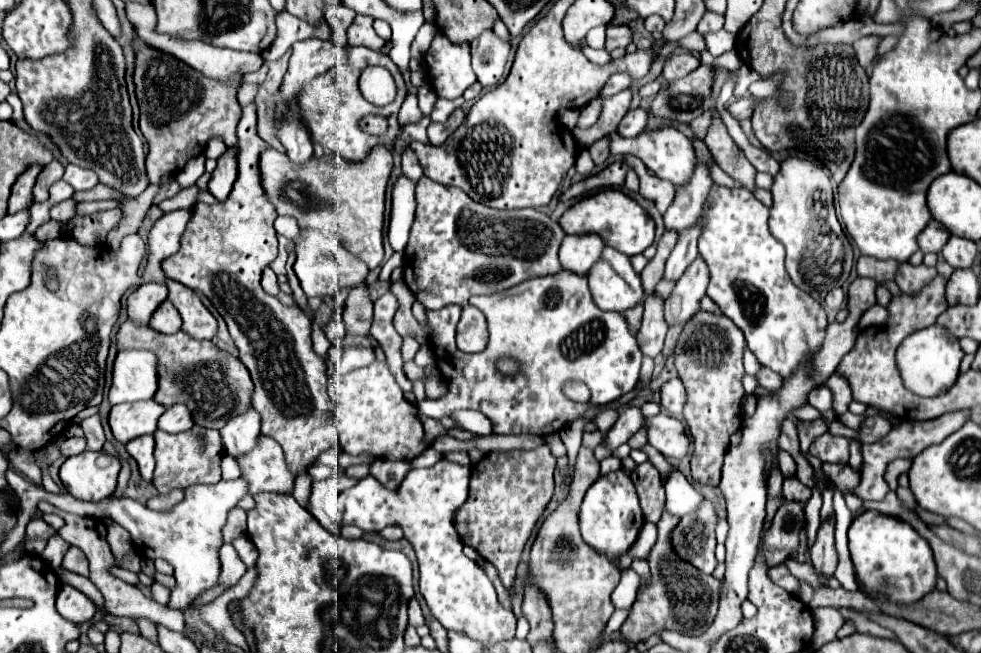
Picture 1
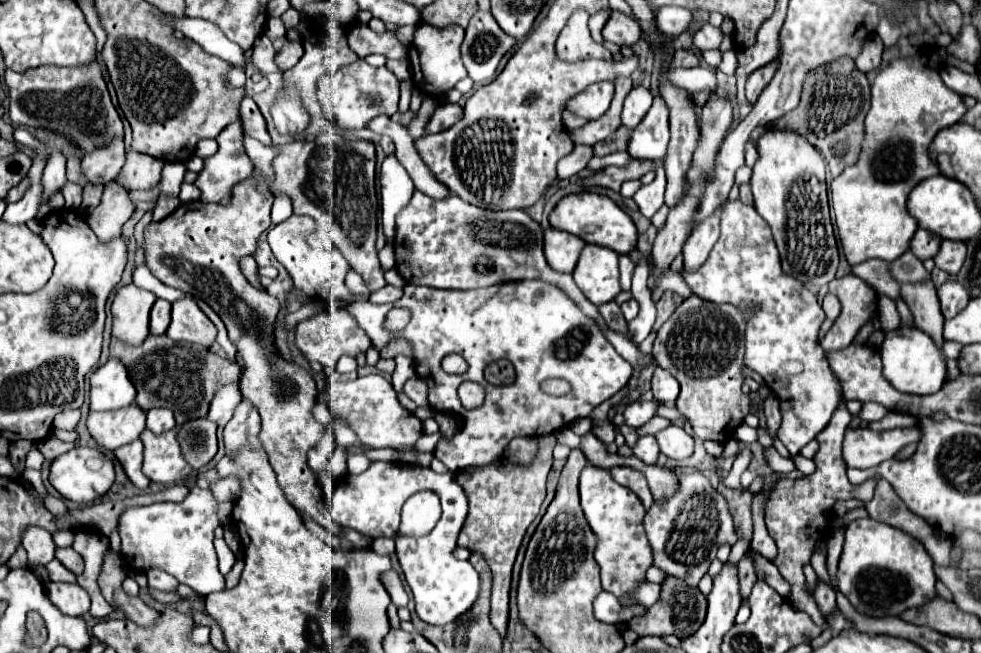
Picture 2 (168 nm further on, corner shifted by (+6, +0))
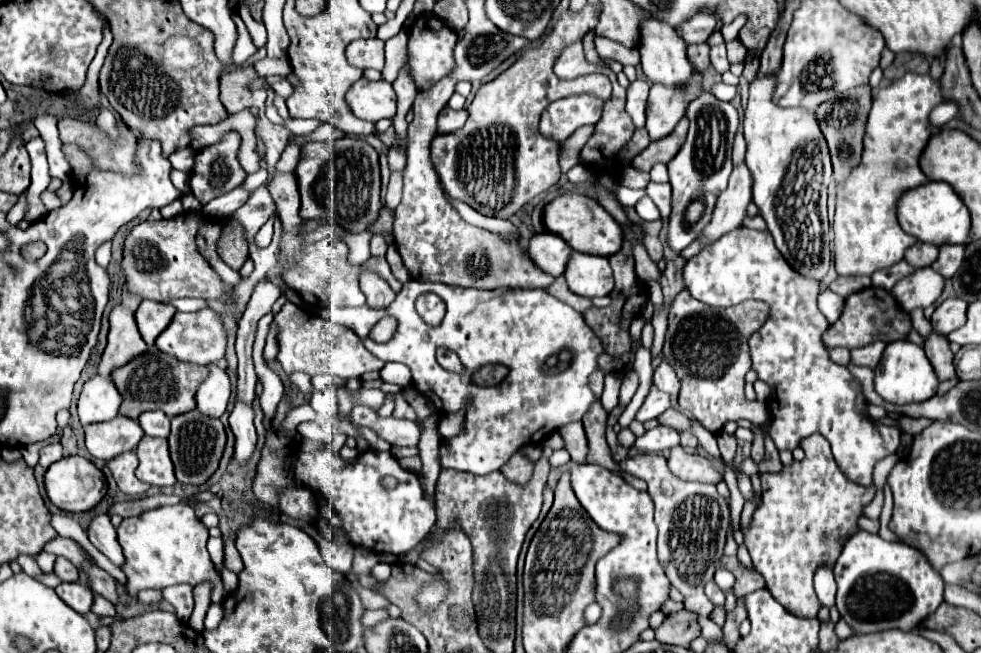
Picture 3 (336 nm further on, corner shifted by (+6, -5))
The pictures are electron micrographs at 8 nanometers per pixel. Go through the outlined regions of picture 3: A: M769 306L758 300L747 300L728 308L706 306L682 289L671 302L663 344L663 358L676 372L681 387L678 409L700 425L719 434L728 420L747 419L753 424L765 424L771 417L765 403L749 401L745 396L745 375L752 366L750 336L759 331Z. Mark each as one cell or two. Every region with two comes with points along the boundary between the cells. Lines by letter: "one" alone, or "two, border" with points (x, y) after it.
A: one

